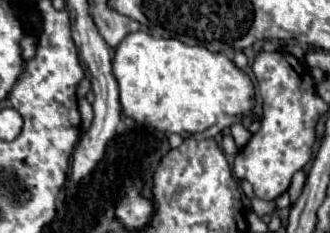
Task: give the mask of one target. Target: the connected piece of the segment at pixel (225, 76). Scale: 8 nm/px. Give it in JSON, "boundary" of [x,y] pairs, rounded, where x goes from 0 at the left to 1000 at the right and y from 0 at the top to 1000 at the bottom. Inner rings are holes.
{"boundary":[[[391,142],[355,202],[342,245],[342,322],[361,365],[367,468],[415,528],[458,536],[482,562],[542,571],[555,588],[609,571],[615,592],[645,592],[736,511],[767,468],[767,356],[724,305],[700,253],[670,227],[639,227],[621,202],[573,202],[542,167],[470,167],[452,142]]]}

